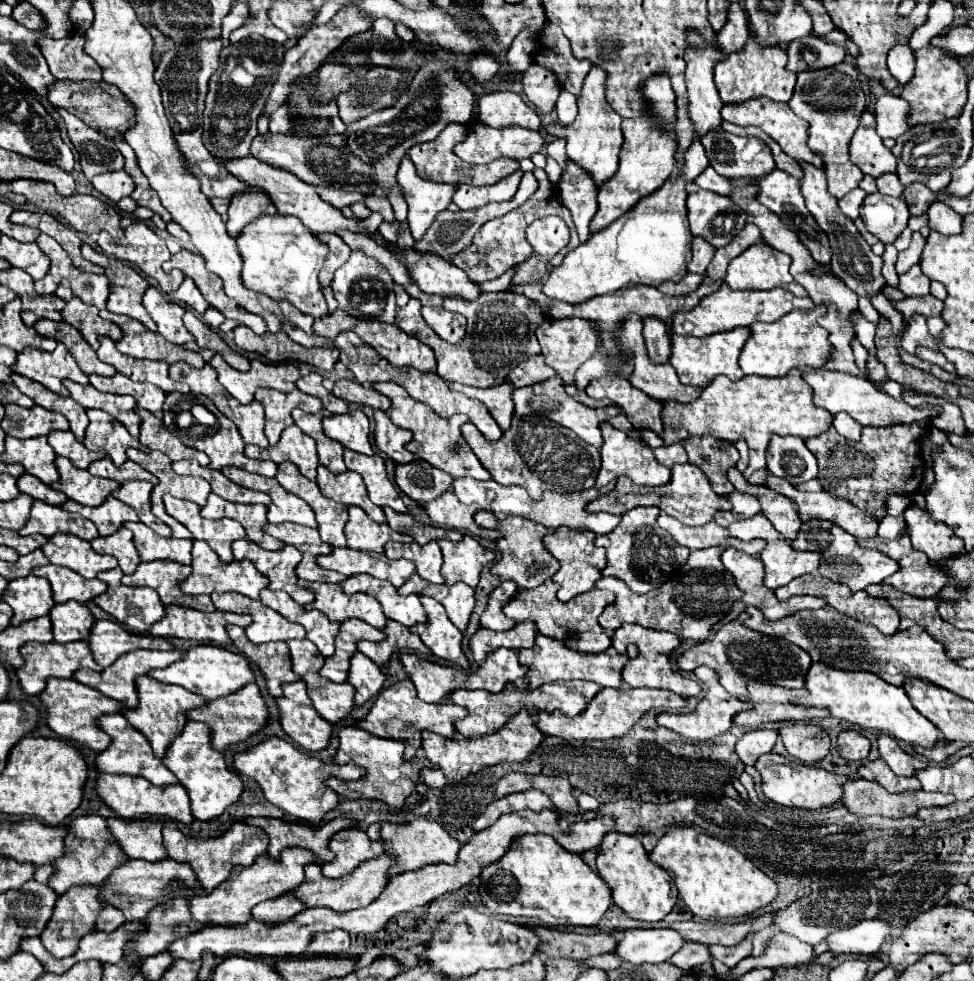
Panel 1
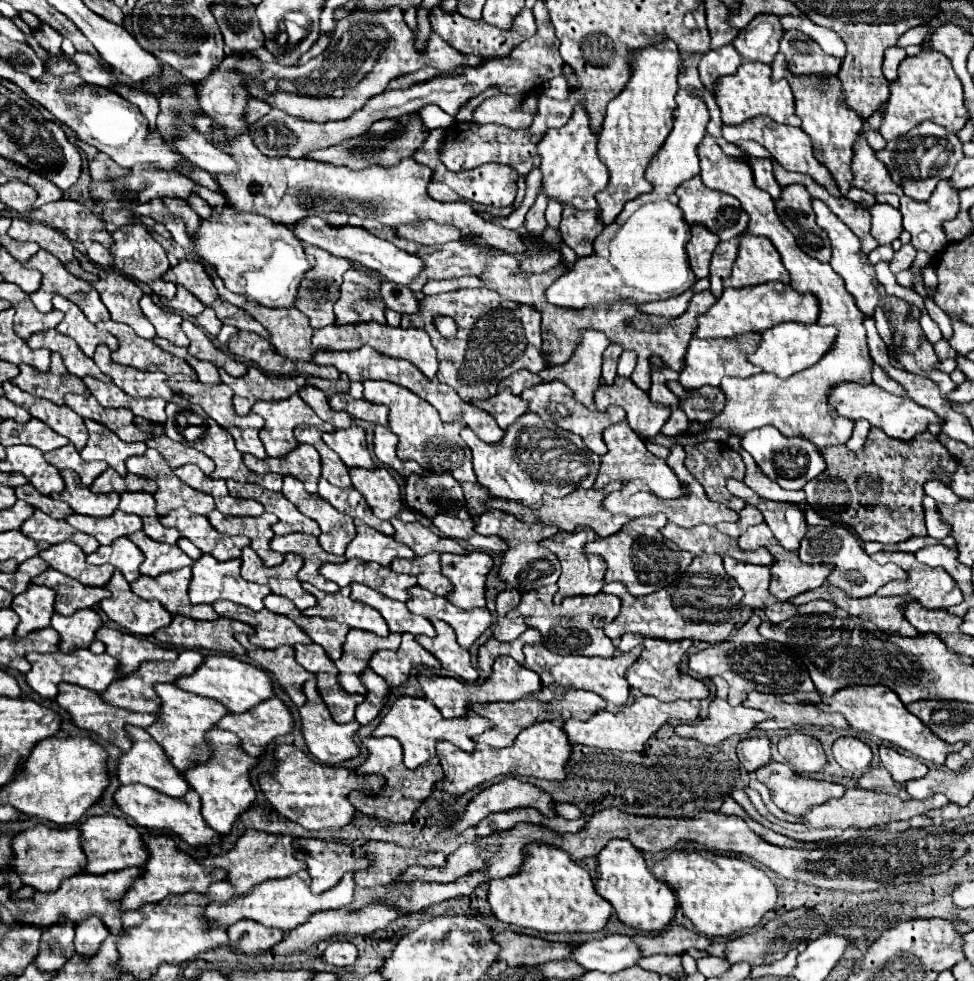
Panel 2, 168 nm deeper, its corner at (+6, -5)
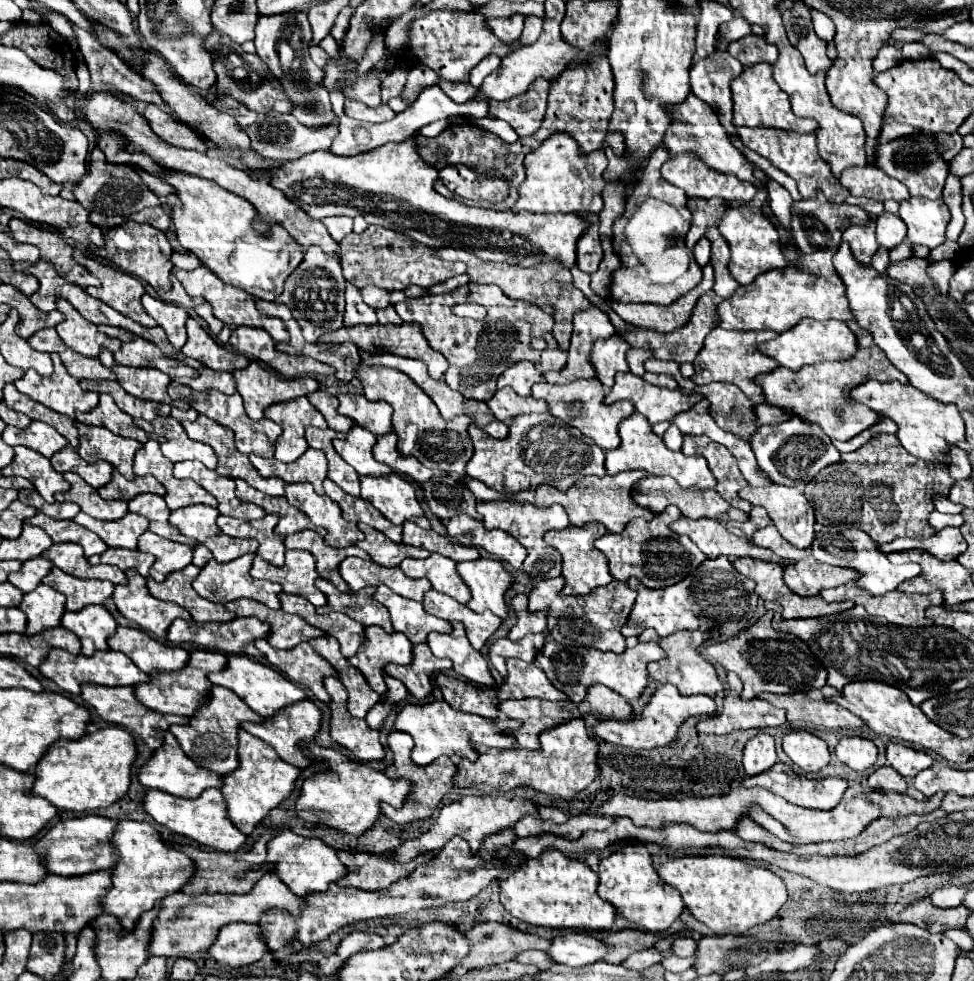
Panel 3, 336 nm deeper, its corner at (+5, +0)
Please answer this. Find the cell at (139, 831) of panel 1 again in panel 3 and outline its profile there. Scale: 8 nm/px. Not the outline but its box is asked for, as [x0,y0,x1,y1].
[35,815,115,877]

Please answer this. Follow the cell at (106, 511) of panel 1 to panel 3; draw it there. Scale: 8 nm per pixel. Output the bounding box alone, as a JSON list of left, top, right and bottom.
[73,511,149,551]

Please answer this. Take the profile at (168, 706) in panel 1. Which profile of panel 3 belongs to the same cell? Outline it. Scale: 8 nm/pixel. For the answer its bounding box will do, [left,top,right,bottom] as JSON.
[169,687,265,773]

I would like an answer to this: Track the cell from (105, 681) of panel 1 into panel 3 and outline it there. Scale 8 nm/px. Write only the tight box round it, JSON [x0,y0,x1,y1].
[135,649,227,717]

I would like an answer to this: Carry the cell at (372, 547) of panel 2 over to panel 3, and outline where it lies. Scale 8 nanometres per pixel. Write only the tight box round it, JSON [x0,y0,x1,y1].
[357,525,431,567]

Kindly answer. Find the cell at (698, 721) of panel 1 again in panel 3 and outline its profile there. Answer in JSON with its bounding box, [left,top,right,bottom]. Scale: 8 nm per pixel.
[697,673,785,735]

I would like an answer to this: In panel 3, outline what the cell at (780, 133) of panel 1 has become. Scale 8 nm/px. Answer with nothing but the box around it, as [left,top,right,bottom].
[739,127,849,203]

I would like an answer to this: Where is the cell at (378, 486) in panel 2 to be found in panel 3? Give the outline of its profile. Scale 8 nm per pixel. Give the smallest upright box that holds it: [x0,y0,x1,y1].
[361,473,431,529]

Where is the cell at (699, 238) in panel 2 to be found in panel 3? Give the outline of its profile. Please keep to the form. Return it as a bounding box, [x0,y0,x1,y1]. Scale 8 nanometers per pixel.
[685,199,725,249]

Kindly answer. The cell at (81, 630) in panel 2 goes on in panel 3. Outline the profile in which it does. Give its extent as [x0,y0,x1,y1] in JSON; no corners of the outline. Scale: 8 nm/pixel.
[63,605,117,657]

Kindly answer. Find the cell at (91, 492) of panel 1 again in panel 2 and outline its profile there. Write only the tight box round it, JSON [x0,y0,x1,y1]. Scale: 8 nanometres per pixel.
[56,470,120,518]

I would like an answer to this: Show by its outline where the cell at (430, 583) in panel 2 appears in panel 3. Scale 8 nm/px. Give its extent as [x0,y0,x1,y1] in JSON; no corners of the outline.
[399,553,471,603]

